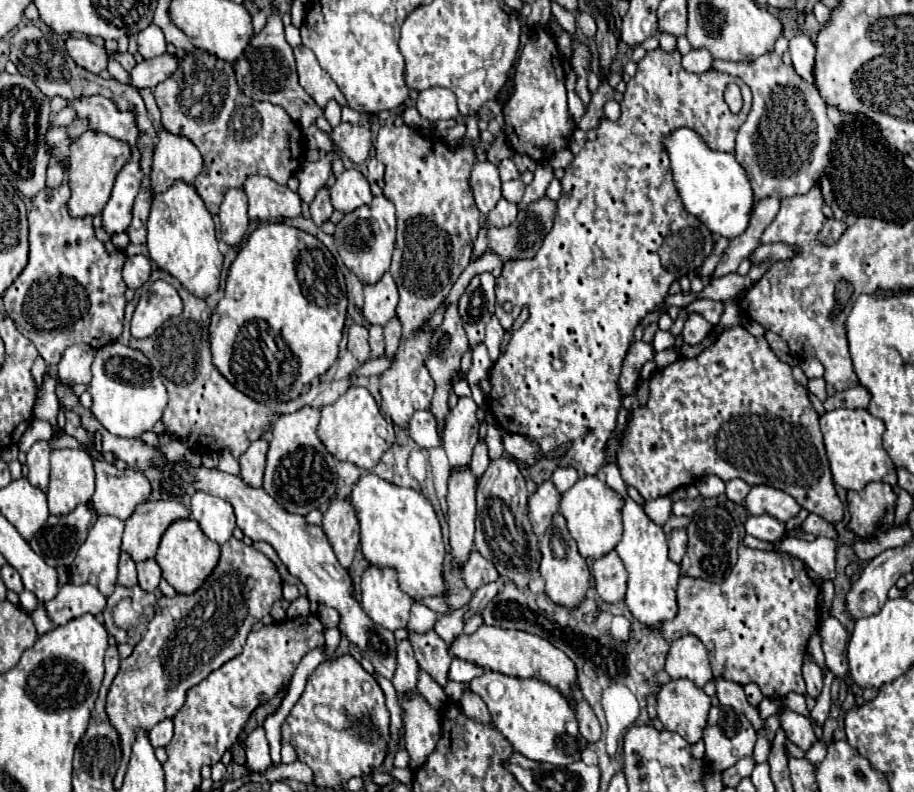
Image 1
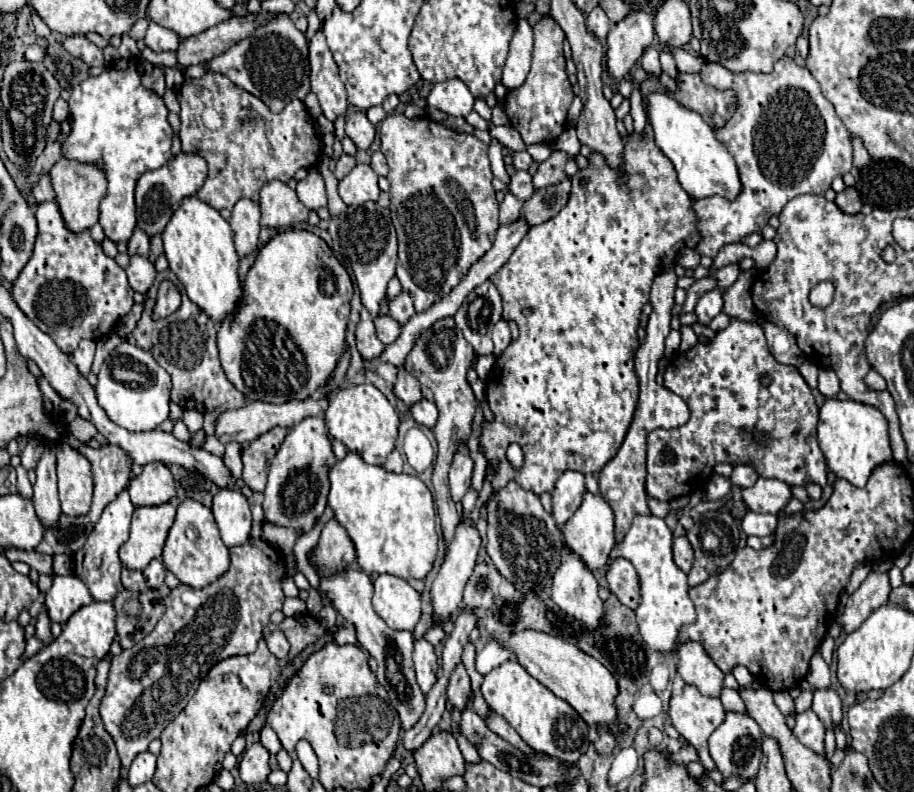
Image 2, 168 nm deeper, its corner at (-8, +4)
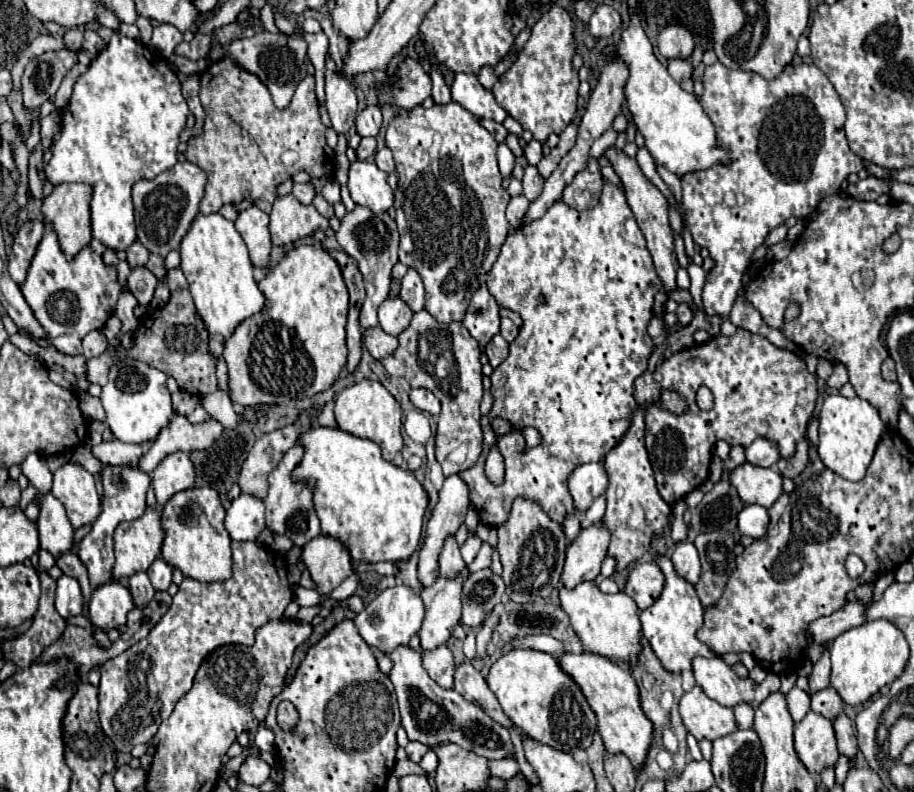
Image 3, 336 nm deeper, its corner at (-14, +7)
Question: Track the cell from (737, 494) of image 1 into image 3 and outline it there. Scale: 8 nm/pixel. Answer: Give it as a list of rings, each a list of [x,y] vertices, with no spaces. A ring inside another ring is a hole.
[[[760,437],[754,441],[754,445],[750,445],[750,449],[746,449],[746,461],[750,465],[772,467],[778,459],[780,459],[778,449],[774,449],[774,445],[770,441],[762,441]]]

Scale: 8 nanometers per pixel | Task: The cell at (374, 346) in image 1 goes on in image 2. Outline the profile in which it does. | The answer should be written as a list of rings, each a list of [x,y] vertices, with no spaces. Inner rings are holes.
[[[378,316],[376,320],[374,320],[374,326],[376,326],[376,334],[378,334],[378,338],[384,342],[384,344],[392,344],[396,338],[398,338],[398,334],[400,334],[400,324],[396,324],[396,320],[392,320],[392,316]]]

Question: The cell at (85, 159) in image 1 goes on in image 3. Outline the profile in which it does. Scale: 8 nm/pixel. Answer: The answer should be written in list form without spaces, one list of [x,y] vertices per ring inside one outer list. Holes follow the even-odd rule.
[[[62,183],[62,185],[56,185],[54,191],[44,199],[44,205],[42,205],[44,219],[54,225],[54,231],[60,239],[60,245],[62,245],[62,251],[66,253],[66,257],[74,257],[92,239],[90,199],[92,199],[92,187],[88,183]]]

